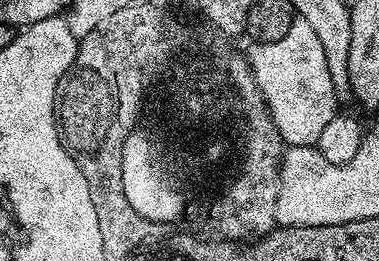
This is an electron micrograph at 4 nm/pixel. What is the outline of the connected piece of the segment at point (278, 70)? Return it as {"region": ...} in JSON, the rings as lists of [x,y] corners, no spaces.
{"region":[[[295,16],[286,36],[276,42],[253,42],[250,46],[246,58],[279,135],[287,146],[315,146],[327,122],[337,115],[340,107],[317,34],[306,20]]]}

